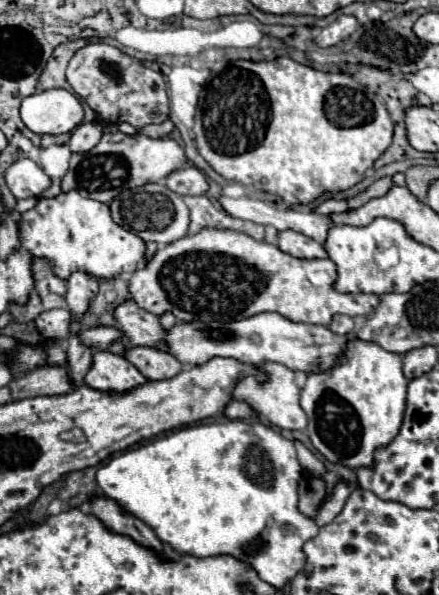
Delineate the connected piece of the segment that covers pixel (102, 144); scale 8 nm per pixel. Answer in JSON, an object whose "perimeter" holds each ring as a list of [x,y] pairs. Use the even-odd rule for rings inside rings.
{"perimeter":[[[121,131],[117,133],[103,133],[101,141],[89,151],[89,153],[73,153],[69,161],[69,169],[61,179],[63,191],[79,191],[81,197],[101,201],[109,205],[113,197],[123,193],[125,189],[135,189],[145,183],[159,183],[169,173],[183,169],[187,165],[187,157],[183,153],[183,147],[169,139],[151,139],[147,135],[125,135]]]}

